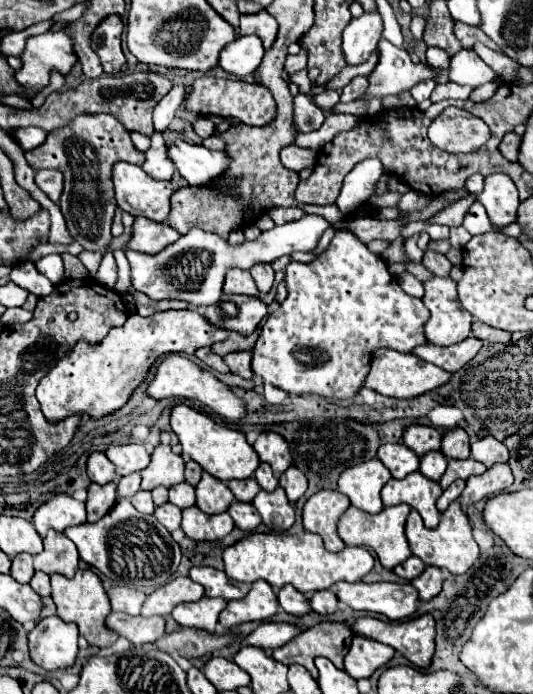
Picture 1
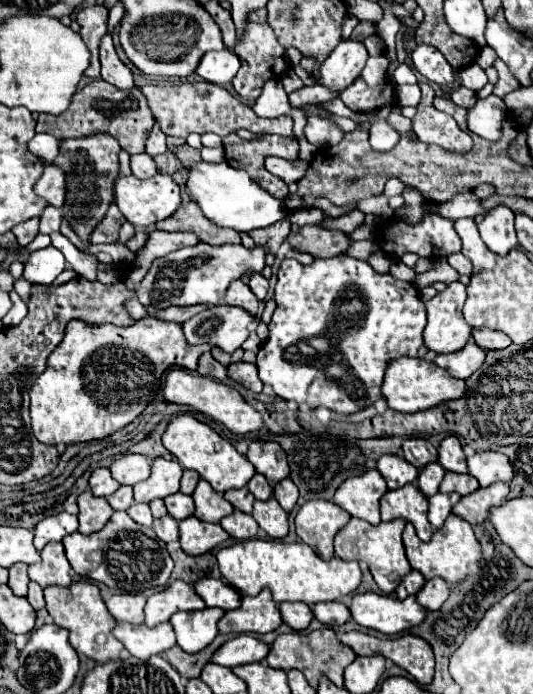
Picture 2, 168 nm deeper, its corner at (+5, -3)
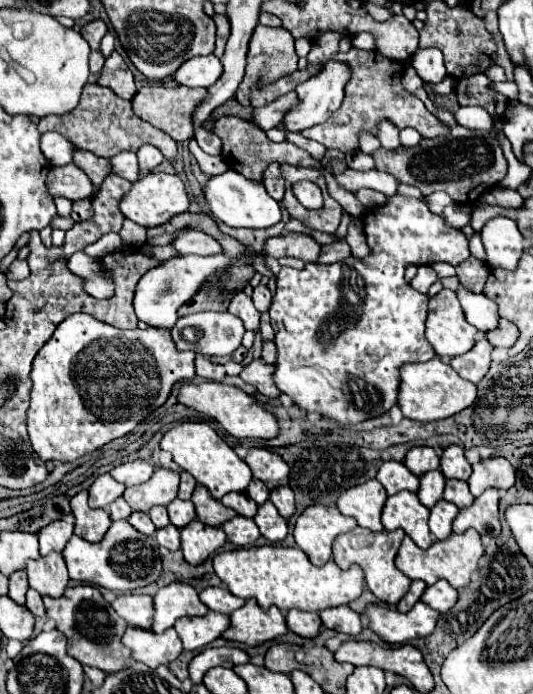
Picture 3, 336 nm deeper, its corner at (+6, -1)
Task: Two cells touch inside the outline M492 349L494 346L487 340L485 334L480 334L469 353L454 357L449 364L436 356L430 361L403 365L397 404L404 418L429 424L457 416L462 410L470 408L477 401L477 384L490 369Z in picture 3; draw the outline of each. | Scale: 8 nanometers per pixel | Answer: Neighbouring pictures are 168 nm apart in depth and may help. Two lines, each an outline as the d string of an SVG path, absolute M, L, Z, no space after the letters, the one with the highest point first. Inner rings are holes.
M480 334L474 348L470 349L469 353L451 359L449 365L453 367L460 377L467 379L471 383L478 384L490 369L492 349L494 349L494 346L487 340L485 334Z
M438 356L422 363L403 365L397 404L407 420L421 424L446 420L457 416L477 401L477 384L471 383L456 373L452 366Z

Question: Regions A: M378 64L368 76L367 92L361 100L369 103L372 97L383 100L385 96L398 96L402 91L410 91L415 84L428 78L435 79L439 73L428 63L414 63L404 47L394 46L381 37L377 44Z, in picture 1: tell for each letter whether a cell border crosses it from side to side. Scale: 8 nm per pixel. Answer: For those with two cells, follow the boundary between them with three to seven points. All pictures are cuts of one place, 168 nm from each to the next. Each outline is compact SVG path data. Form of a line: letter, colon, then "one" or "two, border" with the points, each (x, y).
A: one

